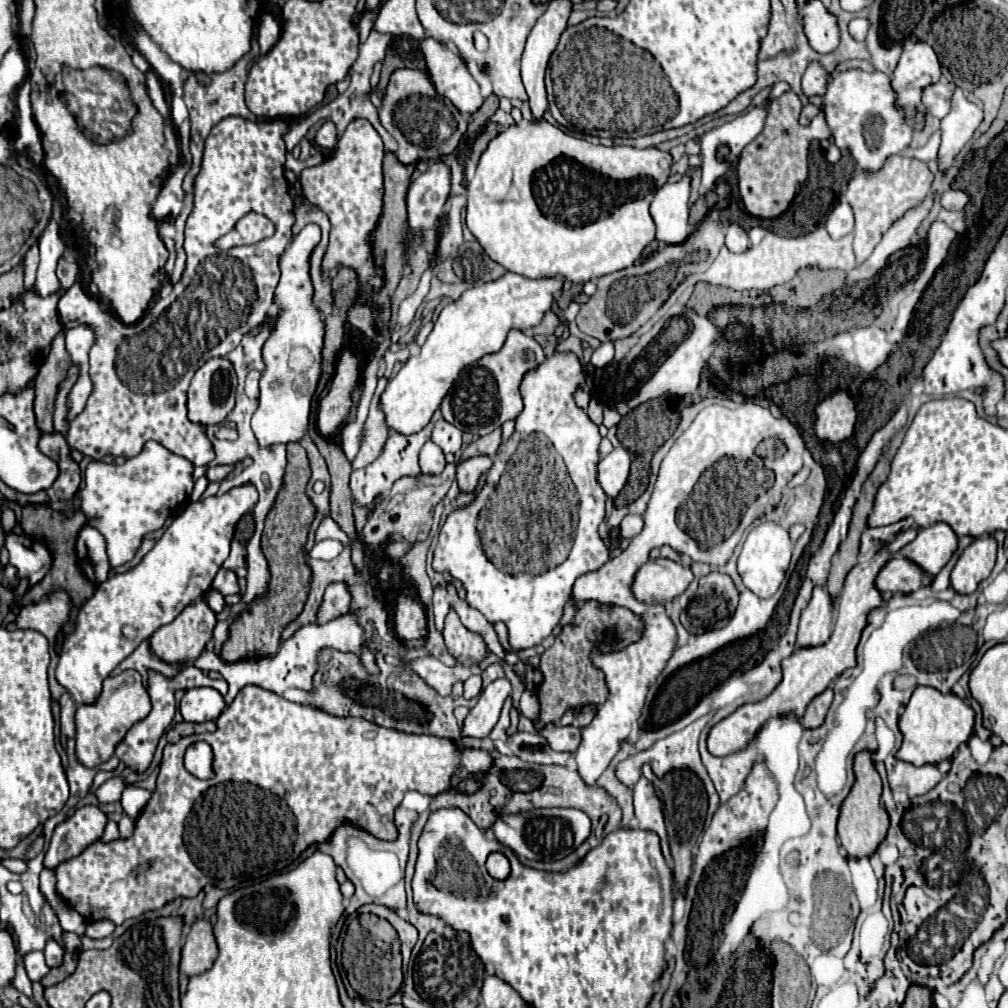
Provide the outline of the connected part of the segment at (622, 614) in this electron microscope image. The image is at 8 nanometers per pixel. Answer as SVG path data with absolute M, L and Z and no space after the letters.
M587 601L583 603L573 621L561 629L561 633L555 637L553 645L545 649L541 655L539 671L543 673L543 681L537 687L537 699L541 703L541 713L539 721L541 725L547 723L559 723L561 715L567 709L583 709L585 705L603 705L607 699L607 685L603 671L597 669L591 661L591 653L595 649L601 649L603 653L609 651L621 651L627 645L639 641L643 635L643 621L637 617L633 611L625 607L615 607L615 605L603 605L597 601Z

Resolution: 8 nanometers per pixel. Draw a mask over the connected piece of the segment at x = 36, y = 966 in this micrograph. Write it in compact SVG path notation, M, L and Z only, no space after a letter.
M31 951L25 955L25 969L31 981L39 981L49 973L49 965L45 963L43 951Z

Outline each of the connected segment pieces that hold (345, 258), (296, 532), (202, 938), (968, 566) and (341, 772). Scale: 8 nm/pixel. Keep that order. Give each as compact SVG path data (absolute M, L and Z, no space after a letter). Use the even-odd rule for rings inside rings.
M355 119L347 125L337 147L321 165L301 171L301 187L307 201L321 209L331 221L329 247L323 255L321 269L325 273L341 267L355 269L361 284L366 287L356 299L358 304L364 303L368 293L385 283L384 269L374 264L371 248L371 229L375 229L375 221L379 221L379 213L383 213L383 153L383 141L373 125L367 119Z
M287 443L285 485L279 491L275 507L267 515L261 539L261 547L269 561L269 571L271 571L269 597L255 601L247 611L243 611L241 619L231 627L229 641L223 645L221 651L221 659L227 663L243 661L247 657L271 657L271 653L277 653L281 631L291 621L295 621L295 617L299 617L299 613L303 611L307 593L311 589L311 567L305 561L305 543L307 543L307 531L315 519L315 505L305 493L307 471L309 471L309 461L305 449L299 443Z
M197 919L185 939L181 951L181 971L189 977L205 973L211 969L217 957L217 943L213 937L213 927L205 919Z
M991 535L975 539L959 557L951 571L951 587L957 593L973 593L989 577L997 559L997 541Z
M255 685L243 687L237 693L237 697L233 699L233 703L219 715L219 719L215 723L217 723L217 729L213 733L195 733L195 735L187 735L187 737L179 739L177 743L167 743L165 745L163 761L161 761L161 767L159 767L157 789L153 791L149 803L143 809L143 813L137 817L135 833L129 839L117 839L117 841L109 841L109 843L99 839L99 841L91 843L81 855L63 861L55 869L57 893L65 899L65 903L69 907L79 911L85 917L85 921L109 919L115 925L121 925L123 921L127 921L131 917L139 917L147 911L157 911L157 909L165 907L167 903L171 903L177 897L197 897L197 893L203 891L205 885L213 885L213 887L231 891L231 889L247 887L247 885L253 885L253 883L263 881L267 877L291 871L293 861L297 861L307 847L327 841L327 837L331 837L331 833L337 827L341 827L343 823L351 823L353 827L363 829L363 831L371 833L377 839L389 839L391 841L391 839L397 837L397 831L395 831L395 825L393 825L393 813L399 807L399 803L401 803L401 799L407 791L419 791L423 795L433 797L433 795L445 791L451 785L451 781L455 781L455 777L459 775L459 767L465 765L469 775L459 781L459 789L465 791L465 793L473 793L473 791L479 789L479 781L471 775L485 773L491 765L491 757L481 749L461 749L459 751L455 747L455 741L451 741L451 739L437 739L433 735L405 735L405 733L399 733L395 729L379 727L379 725L375 725L371 721L365 721L365 719L329 715L329 713L325 713L321 709L315 709L315 707L309 707L309 705L291 703L291 701L287 701L287 699L283 699L283 697L271 693L271 691L265 691L261 687L255 687ZM195 741L207 741L213 749L213 771L215 771L215 775L211 779L205 779L205 781L197 779L183 767L183 753Z

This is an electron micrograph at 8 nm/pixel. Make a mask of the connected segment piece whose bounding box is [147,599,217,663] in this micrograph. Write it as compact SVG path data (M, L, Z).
M199 599L199 601L191 603L191 605L187 605L173 623L163 625L161 629L157 629L147 641L149 641L151 651L159 659L163 659L165 663L195 661L199 657L199 653L203 653L203 649L207 647L207 643L211 641L211 633L213 633L215 623L217 623L215 613L209 609L209 605L205 603L205 599Z

